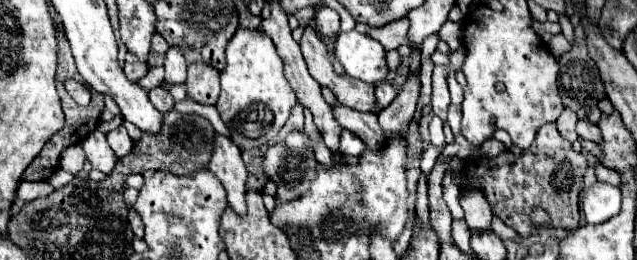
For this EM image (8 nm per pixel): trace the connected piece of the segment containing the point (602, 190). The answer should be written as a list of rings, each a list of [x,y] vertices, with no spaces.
[[[595,182],[583,194],[583,212],[587,224],[601,224],[621,210],[621,190],[605,182]]]

